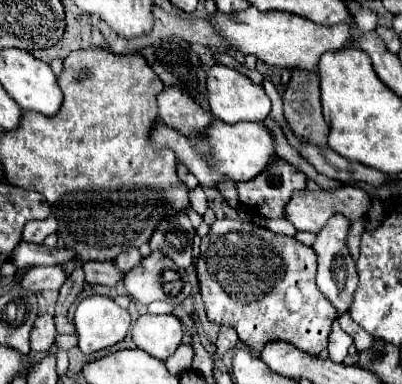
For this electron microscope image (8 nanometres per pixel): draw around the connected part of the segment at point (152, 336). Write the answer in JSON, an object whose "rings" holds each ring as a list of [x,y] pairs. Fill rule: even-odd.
{"rings":[[[141,315],[131,331],[133,343],[155,359],[167,359],[183,339],[183,325],[175,315]]]}

